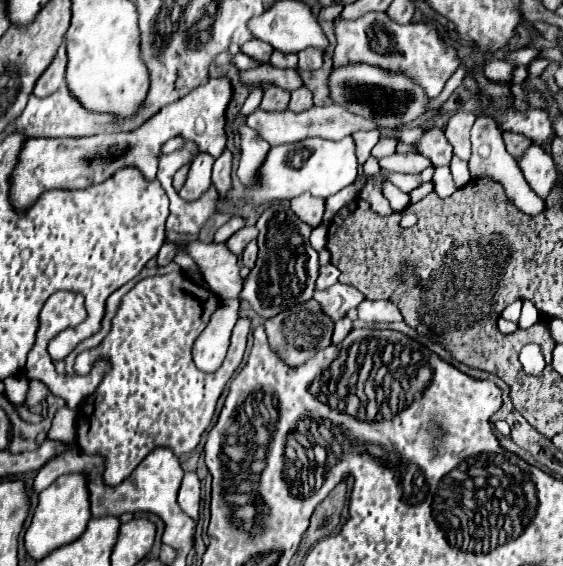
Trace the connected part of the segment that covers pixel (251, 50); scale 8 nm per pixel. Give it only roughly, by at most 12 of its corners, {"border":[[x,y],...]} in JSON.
{"border":[[252,38],[240,46],[246,56],[268,62],[270,44]]}

